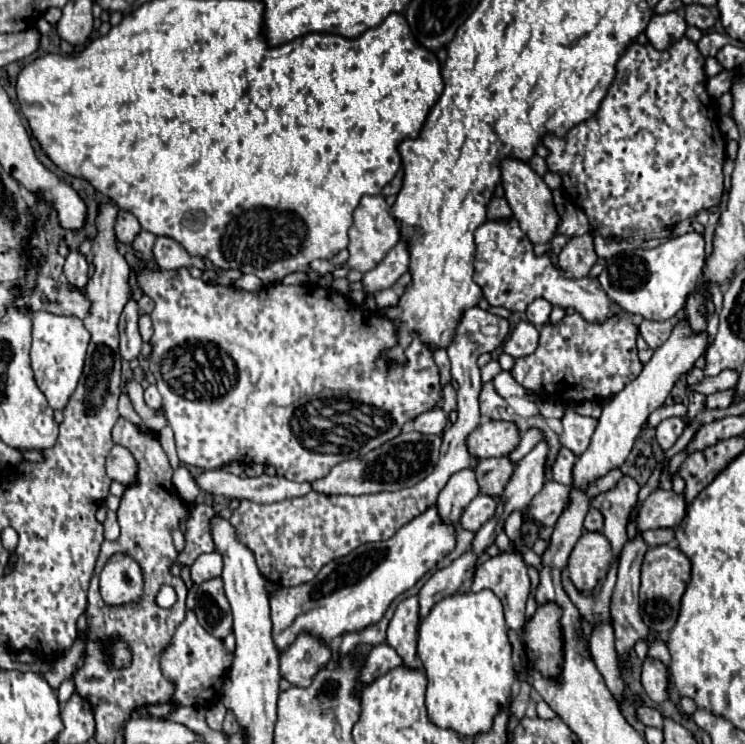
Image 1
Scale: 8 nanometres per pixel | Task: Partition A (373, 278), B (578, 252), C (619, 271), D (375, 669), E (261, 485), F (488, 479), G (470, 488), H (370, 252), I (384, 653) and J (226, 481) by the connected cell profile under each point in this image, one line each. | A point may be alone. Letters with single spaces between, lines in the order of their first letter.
A
B
C
D I
E J
F
G
H

